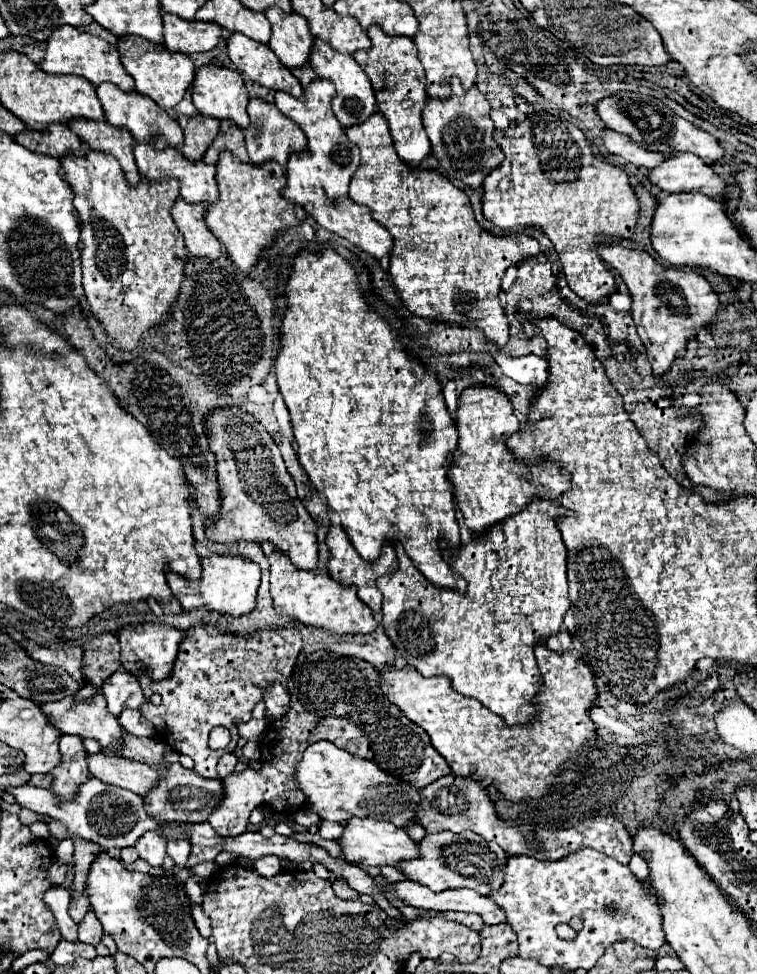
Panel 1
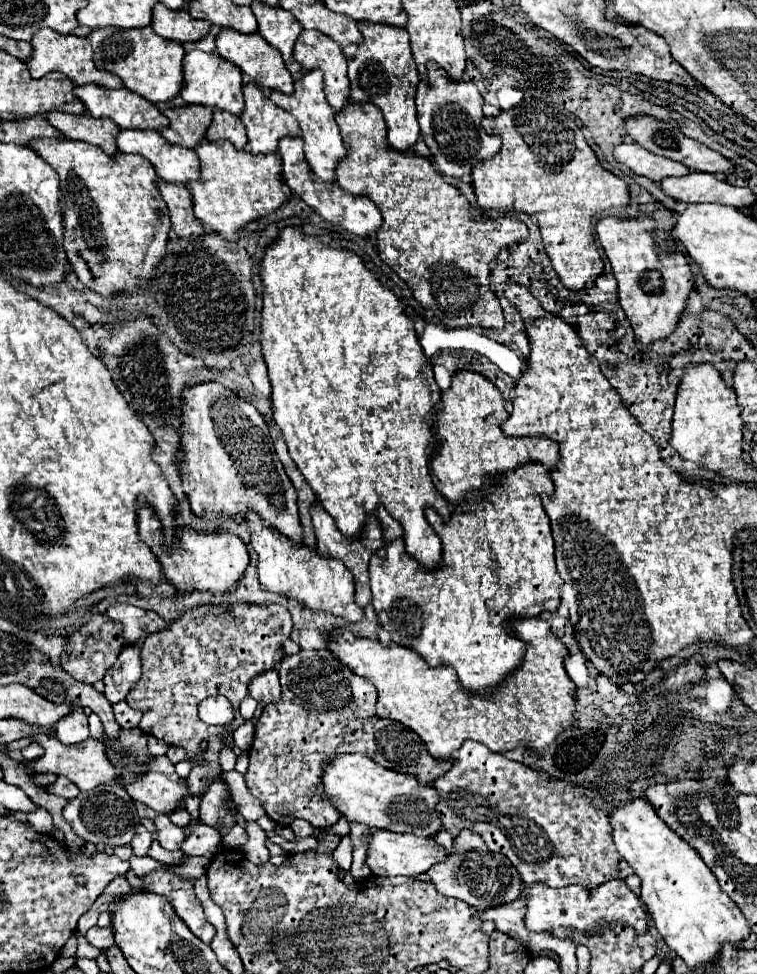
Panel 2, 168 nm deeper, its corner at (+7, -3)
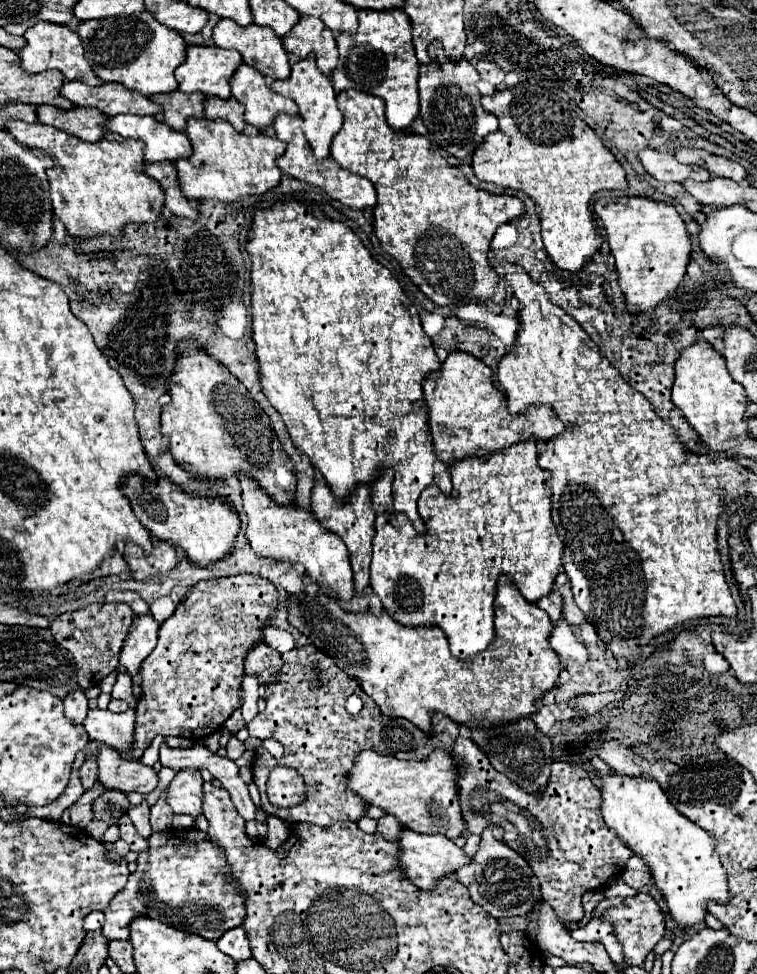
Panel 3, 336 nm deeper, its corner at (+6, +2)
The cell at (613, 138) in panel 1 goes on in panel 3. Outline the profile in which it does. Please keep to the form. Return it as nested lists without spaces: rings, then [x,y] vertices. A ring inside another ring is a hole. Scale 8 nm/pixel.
[[[645,148],[639,152],[639,160],[643,164],[643,168],[655,178],[655,180],[661,180],[661,182],[683,182],[687,178],[691,180],[709,180],[711,174],[705,170],[705,168],[699,168],[699,166],[687,166],[687,164],[681,164],[677,162],[671,152],[659,152],[655,148]]]

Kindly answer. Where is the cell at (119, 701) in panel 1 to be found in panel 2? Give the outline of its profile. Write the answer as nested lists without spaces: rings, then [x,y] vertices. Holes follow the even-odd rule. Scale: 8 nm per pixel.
[[[126,645],[124,651],[120,653],[118,661],[108,669],[106,677],[104,677],[104,695],[110,703],[122,701],[128,691],[136,685],[136,681],[140,679],[140,647],[132,649],[132,645]]]

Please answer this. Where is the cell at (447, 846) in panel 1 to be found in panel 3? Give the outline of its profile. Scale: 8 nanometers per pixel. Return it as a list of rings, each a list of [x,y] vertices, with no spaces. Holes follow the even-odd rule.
[[[483,830],[477,854],[471,858],[469,864],[455,870],[453,878],[469,890],[469,896],[473,902],[489,910],[491,916],[495,918],[525,916],[525,912],[529,912],[529,908],[533,908],[533,904],[541,898],[537,878],[533,876],[525,860],[517,852],[513,852],[509,846],[495,840],[489,830]]]

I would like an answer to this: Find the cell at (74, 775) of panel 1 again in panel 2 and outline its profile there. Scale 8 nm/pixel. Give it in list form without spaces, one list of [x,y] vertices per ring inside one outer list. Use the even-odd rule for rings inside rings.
[[[68,713],[60,725],[56,725],[56,737],[64,745],[76,745],[88,739],[88,717],[84,713]]]

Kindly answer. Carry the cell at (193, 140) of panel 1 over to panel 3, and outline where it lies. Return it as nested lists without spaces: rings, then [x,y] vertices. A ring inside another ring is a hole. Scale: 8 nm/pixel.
[[[173,90],[169,94],[153,94],[151,100],[163,106],[159,120],[177,132],[185,132],[189,118],[205,116],[205,96],[201,94],[183,94]]]

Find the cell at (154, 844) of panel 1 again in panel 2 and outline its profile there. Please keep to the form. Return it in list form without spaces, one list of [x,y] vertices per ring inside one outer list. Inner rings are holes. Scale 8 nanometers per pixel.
[[[136,827],[136,835],[134,835],[134,839],[132,839],[132,849],[134,849],[134,855],[138,855],[138,857],[142,857],[142,855],[146,855],[148,853],[148,849],[150,849],[150,843],[152,843],[152,835],[146,831],[146,827]]]

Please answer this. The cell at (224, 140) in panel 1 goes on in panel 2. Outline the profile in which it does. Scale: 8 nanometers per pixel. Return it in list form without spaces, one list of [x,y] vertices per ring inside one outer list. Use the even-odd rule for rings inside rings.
[[[214,111],[214,119],[208,127],[206,137],[210,141],[228,139],[236,149],[246,149],[246,129],[242,125],[242,119],[238,115],[230,115],[228,111]]]

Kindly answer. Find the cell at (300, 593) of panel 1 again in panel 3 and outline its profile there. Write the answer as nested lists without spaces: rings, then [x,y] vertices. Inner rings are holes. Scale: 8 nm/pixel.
[[[241,476],[241,488],[243,488],[243,508],[249,518],[247,524],[247,538],[251,542],[251,548],[255,554],[263,558],[271,558],[275,562],[289,562],[289,564],[301,564],[305,566],[307,576],[313,582],[325,584],[335,594],[349,602],[355,594],[353,588],[353,572],[349,562],[349,552],[341,538],[321,528],[319,522],[315,522],[311,512],[301,512],[297,506],[279,506],[275,504],[251,478]]]

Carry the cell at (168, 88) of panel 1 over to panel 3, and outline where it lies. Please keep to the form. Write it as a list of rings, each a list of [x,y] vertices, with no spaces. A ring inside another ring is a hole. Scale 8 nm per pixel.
[[[145,10],[139,16],[127,18],[87,20],[81,22],[77,34],[83,42],[87,62],[103,82],[119,82],[143,96],[177,90],[173,72],[185,62],[187,44],[179,32],[159,24],[151,12]]]

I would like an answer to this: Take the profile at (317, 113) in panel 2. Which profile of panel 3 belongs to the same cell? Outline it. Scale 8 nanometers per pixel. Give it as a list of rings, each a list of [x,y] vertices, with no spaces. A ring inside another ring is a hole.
[[[307,56],[307,58],[299,60],[291,68],[291,76],[287,80],[275,80],[271,90],[281,94],[281,96],[289,96],[289,98],[295,100],[295,104],[299,106],[299,114],[305,120],[305,136],[307,136],[307,142],[313,148],[315,158],[317,160],[327,160],[331,140],[343,126],[343,114],[339,112],[339,108],[335,104],[335,92],[333,92],[331,80],[319,72],[313,56]]]

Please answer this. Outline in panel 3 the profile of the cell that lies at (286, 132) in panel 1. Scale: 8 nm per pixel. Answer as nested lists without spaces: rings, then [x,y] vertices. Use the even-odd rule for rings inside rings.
[[[241,64],[237,74],[231,80],[233,98],[245,106],[247,124],[255,126],[259,132],[273,126],[277,114],[287,112],[289,116],[297,116],[297,104],[293,100],[275,94],[267,88],[265,78],[247,64]]]

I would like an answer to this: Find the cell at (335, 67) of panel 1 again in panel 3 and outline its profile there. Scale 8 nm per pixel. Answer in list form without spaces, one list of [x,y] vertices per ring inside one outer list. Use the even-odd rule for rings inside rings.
[[[301,16],[293,30],[283,38],[283,48],[299,58],[315,54],[317,66],[325,76],[331,76],[339,64],[335,36],[317,16]]]

